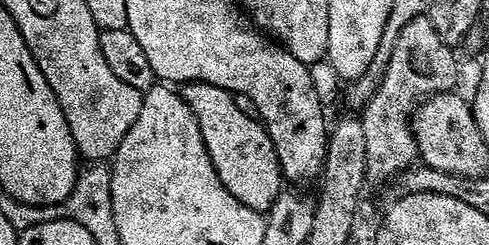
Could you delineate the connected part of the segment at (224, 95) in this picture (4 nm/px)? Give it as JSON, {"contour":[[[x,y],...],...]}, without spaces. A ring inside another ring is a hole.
{"contour":[[[186,85],[183,86],[182,96],[198,119],[206,151],[226,191],[230,191],[238,203],[250,207],[256,213],[268,215],[281,200],[280,188],[285,188],[286,182],[267,129],[255,116],[247,117],[236,102],[239,100],[222,87]]]}

